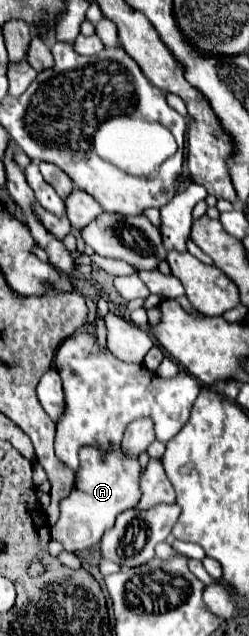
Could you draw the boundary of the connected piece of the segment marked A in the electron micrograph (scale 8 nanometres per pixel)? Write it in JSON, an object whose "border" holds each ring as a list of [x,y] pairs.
{"border":[[[83,447],[79,451],[81,467],[77,471],[75,489],[69,497],[61,499],[61,515],[51,527],[51,539],[59,541],[69,553],[91,551],[103,537],[105,531],[113,529],[119,513],[137,505],[139,491],[139,463],[137,459],[125,461],[121,451],[103,453],[95,447]]]}

